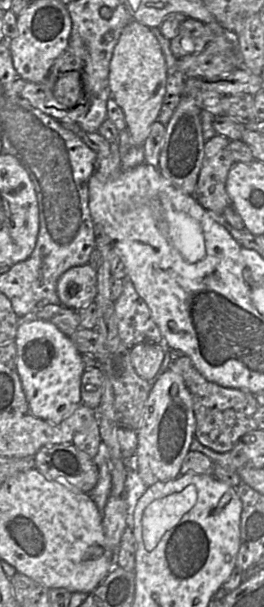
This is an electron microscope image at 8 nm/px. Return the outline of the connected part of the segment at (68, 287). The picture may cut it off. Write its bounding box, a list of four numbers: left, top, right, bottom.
[57,264,96,310]

